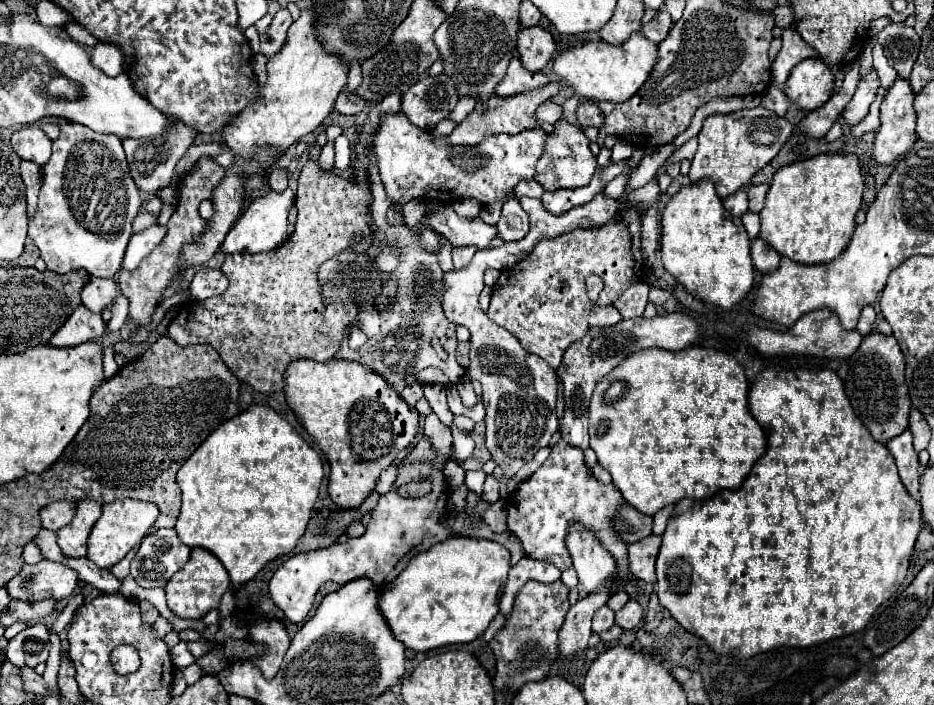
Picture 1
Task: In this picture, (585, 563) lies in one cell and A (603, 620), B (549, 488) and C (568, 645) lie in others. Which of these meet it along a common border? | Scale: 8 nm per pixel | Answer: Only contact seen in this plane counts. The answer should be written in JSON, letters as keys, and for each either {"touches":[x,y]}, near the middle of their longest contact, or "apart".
{"A":"apart","B":{"touches":[594,535]},"C":{"touches":[598,588]}}

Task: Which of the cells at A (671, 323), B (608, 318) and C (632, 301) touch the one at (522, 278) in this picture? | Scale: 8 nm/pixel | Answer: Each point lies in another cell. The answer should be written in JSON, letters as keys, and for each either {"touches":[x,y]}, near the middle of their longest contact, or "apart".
{"A":{"touches":[569,345]},"B":{"touches":[593,307]},"C":{"touches":[625,290]}}

